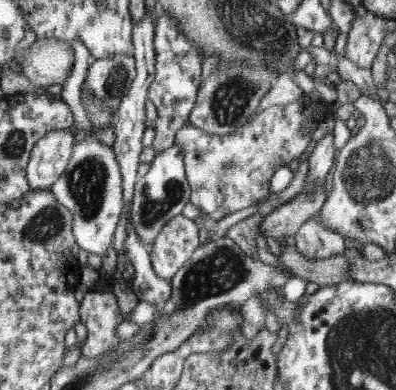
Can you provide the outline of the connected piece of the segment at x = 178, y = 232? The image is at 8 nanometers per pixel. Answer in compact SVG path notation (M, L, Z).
M175 215L159 232L149 249L152 269L159 278L171 280L200 245L199 226L184 215Z

